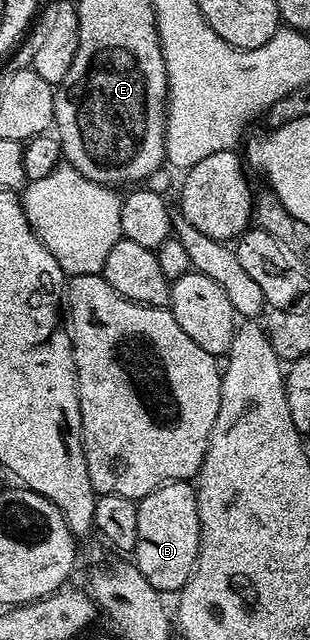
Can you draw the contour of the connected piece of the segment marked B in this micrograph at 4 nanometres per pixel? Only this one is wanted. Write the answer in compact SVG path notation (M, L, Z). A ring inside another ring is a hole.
M189 480L169 482L166 486L155 488L148 496L137 502L137 511L139 512L139 540L137 547L131 551L132 561L139 568L139 572L143 572L143 576L147 576L147 580L157 590L180 591L192 576L193 568L197 565L197 554L201 550L201 525L194 483Z

